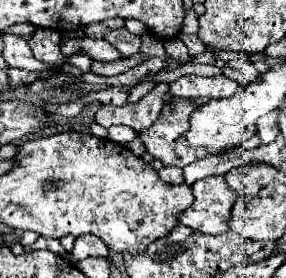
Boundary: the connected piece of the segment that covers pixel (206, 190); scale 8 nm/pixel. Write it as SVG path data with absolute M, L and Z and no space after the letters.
M212 175L192 185L194 203L178 217L182 225L198 229L206 235L228 231L230 209L234 207L236 193L226 183L224 175Z

